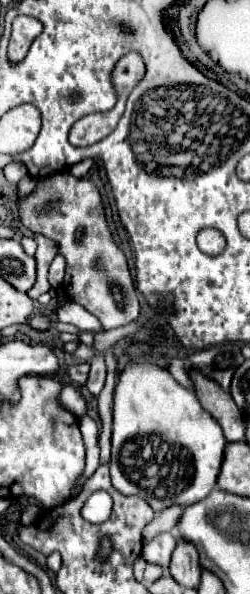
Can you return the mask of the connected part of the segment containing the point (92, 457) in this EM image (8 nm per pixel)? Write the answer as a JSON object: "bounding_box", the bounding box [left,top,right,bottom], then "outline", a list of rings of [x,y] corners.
{"bounding_box":[71,416,99,496],"outline":[[[89,416],[79,418],[79,424],[81,424],[81,432],[83,432],[85,446],[87,446],[87,464],[85,464],[85,470],[83,470],[77,486],[71,490],[71,496],[77,496],[85,484],[85,480],[91,478],[91,474],[95,474],[95,470],[99,468],[99,426]]]}

